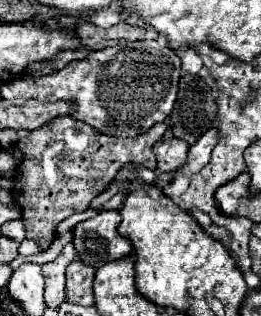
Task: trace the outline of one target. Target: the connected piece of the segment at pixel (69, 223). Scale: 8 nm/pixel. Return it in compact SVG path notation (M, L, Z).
M88 208L86 211L81 213L75 213L59 223L57 226L57 232L58 234L63 234L65 231L73 229L77 223L85 221L91 217L94 217L94 209L92 208Z

